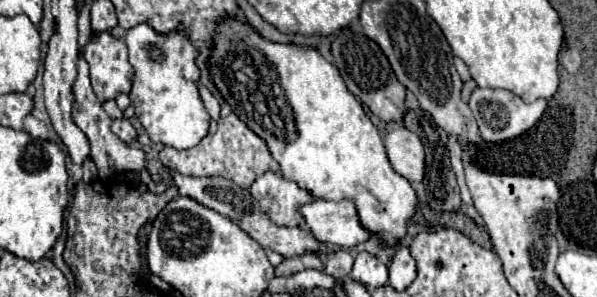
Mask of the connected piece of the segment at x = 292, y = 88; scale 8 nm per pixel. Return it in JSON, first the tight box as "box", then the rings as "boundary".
{"box":[208,18,418,248],"boundary":[[[226,18],[216,30],[218,36],[214,38],[212,58],[208,62],[214,82],[238,118],[268,144],[274,160],[280,164],[282,176],[308,190],[314,198],[352,200],[362,226],[380,238],[384,248],[396,246],[408,234],[408,224],[418,208],[418,196],[410,182],[392,170],[378,128],[354,94],[348,92],[338,70],[318,50],[264,40],[242,18]]]}

